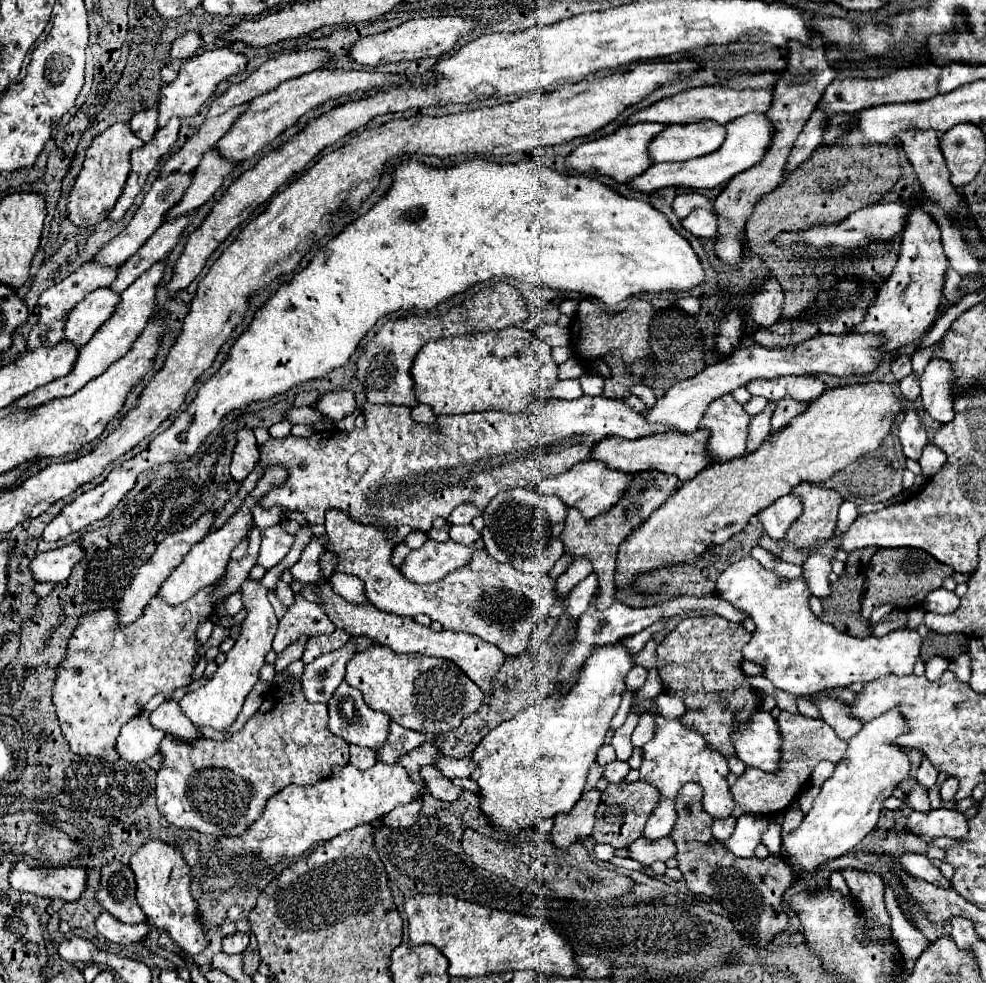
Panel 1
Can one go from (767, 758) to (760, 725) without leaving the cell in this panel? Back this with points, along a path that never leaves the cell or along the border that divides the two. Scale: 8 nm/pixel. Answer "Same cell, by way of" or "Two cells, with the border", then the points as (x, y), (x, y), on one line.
Same cell, by way of (762, 742)

